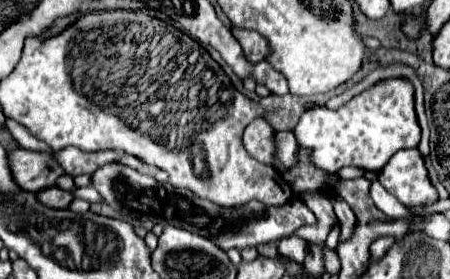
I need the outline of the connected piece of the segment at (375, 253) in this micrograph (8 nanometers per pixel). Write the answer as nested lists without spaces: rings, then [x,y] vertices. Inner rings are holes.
[[[378,237],[372,245],[370,245],[370,255],[372,255],[372,259],[380,259],[386,251],[388,251],[388,247],[394,243],[394,237]]]

